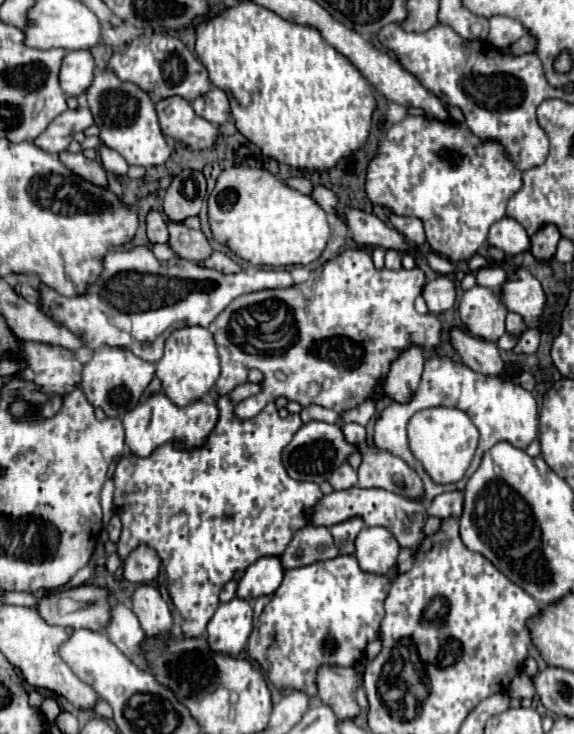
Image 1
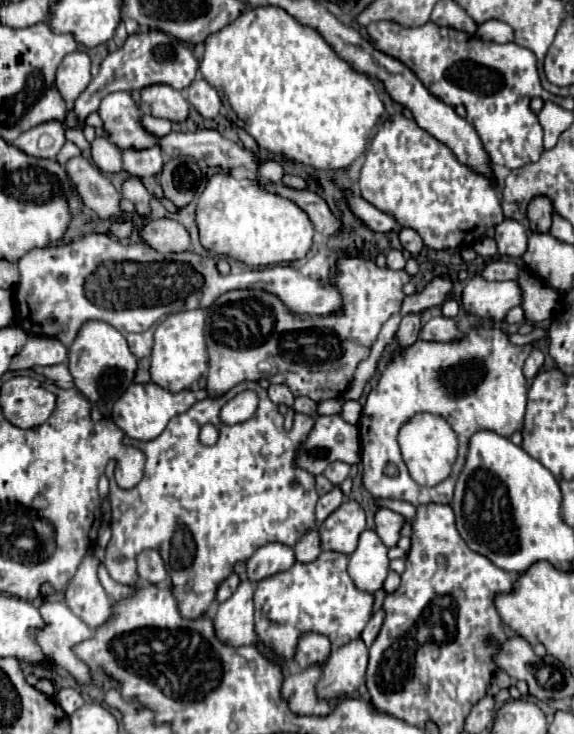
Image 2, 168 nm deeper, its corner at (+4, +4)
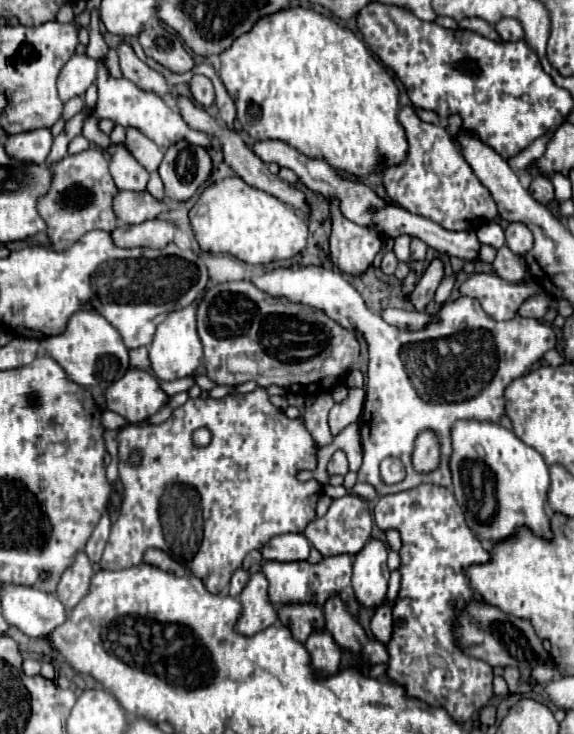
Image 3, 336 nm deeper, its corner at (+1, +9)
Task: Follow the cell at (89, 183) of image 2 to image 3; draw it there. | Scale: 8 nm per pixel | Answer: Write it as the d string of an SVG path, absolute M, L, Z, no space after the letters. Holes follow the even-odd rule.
M120 191L114 195L114 215L124 223L142 223L166 211L162 201L156 201L148 191Z

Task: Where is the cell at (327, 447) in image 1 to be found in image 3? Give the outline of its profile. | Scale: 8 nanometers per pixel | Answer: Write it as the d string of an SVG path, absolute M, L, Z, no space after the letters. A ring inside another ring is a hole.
M350 389L350 399L344 399L342 403L336 403L330 411L328 423L330 423L330 431L336 437L344 427L348 427L350 423L358 421L360 413L362 413L362 403L364 403L364 389Z

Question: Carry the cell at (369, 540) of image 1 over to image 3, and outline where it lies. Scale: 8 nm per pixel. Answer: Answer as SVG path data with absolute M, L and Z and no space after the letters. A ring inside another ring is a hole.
M368 539L366 545L356 553L352 587L356 599L364 607L378 607L386 597L390 577L386 555L386 543L382 543L380 539Z

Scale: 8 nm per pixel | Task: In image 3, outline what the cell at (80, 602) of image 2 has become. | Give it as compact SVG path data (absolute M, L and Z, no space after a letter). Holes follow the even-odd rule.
M78 553L74 565L64 571L64 575L58 583L58 589L56 589L58 599L62 599L62 603L68 611L72 611L88 595L92 575L94 575L94 571L92 571L92 563L90 563L88 555Z

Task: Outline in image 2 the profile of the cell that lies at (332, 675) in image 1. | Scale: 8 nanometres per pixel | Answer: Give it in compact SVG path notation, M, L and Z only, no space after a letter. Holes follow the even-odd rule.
M307 632L297 642L295 662L301 668L307 668L311 664L325 664L329 654L331 654L331 642L327 640L327 636L317 632Z

